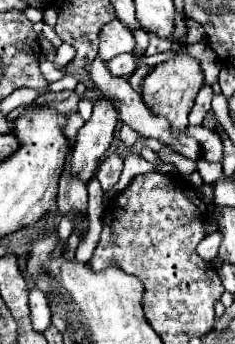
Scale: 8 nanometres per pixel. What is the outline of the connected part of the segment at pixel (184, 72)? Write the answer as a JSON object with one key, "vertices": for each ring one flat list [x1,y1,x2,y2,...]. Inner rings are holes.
{"vertices":[[175,55,163,63,159,63,145,79,143,79,143,101,151,105,151,111,167,117,173,123,173,131,183,131,187,127,187,115,193,109,195,97,203,87,203,71,199,67,199,59,191,55]]}

